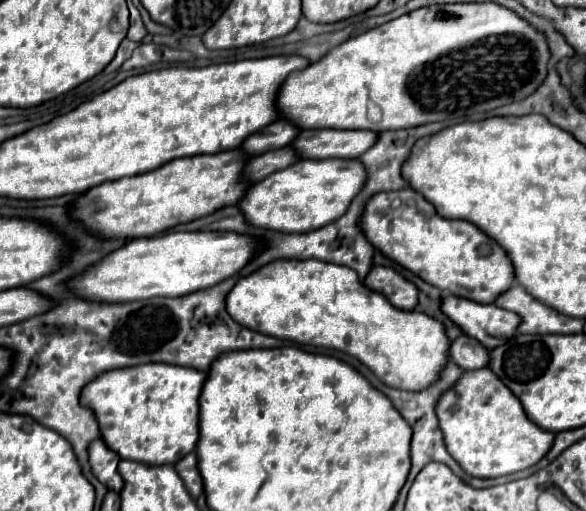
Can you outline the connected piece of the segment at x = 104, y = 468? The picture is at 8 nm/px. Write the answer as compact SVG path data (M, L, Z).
M95 439L93 443L89 443L89 465L93 475L107 489L113 489L119 493L123 489L123 479L117 473L117 463L119 463L119 455L107 449L101 439Z

